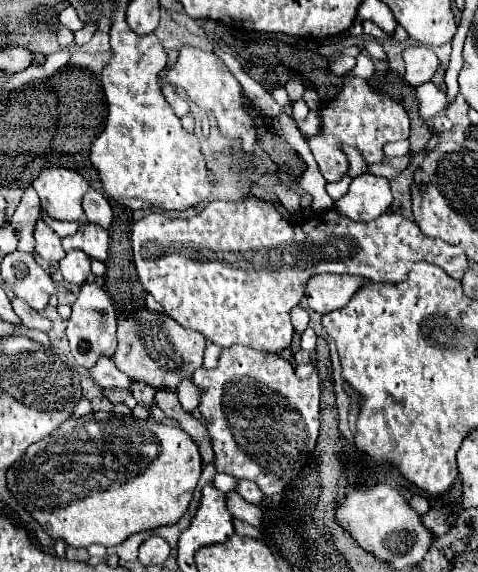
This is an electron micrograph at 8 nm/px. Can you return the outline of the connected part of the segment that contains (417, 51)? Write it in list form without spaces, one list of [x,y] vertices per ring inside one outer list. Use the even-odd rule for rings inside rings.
[[[410,46],[404,50],[404,62],[406,62],[406,74],[404,82],[412,88],[418,88],[424,82],[430,82],[434,72],[438,70],[440,62],[434,50],[428,46]]]

